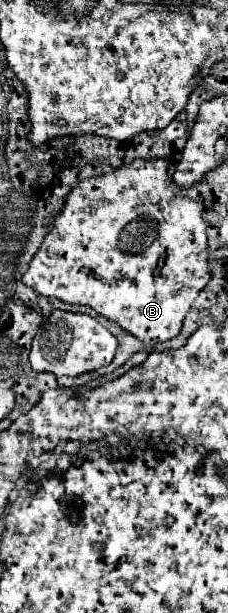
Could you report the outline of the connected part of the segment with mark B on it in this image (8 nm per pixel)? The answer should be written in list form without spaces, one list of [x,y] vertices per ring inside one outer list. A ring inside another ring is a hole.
[[[137,159],[119,167],[115,173],[85,179],[85,183],[73,187],[61,215],[55,219],[53,231],[45,237],[39,253],[33,257],[23,283],[45,297],[57,297],[73,305],[87,305],[143,343],[155,345],[177,337],[187,311],[193,307],[193,301],[211,275],[207,263],[205,223],[201,217],[203,207],[175,189],[175,185],[167,183],[169,175],[165,159]],[[169,253],[171,273],[155,277],[161,257],[165,261]]]

